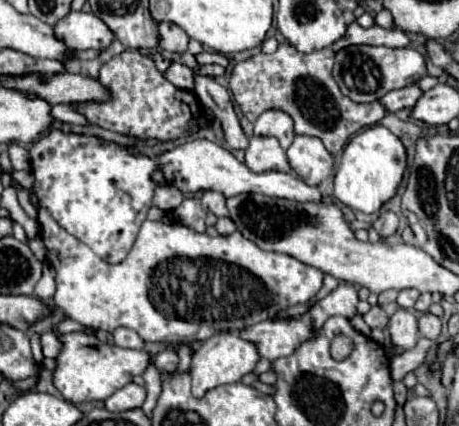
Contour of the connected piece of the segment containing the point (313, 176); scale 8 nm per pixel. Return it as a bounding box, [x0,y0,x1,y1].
[287,135,333,185]

